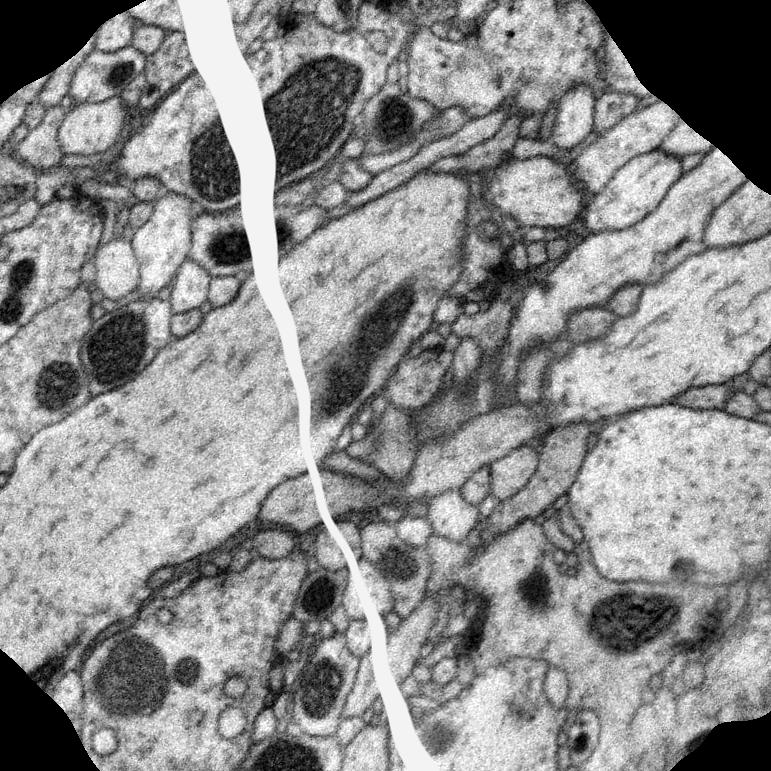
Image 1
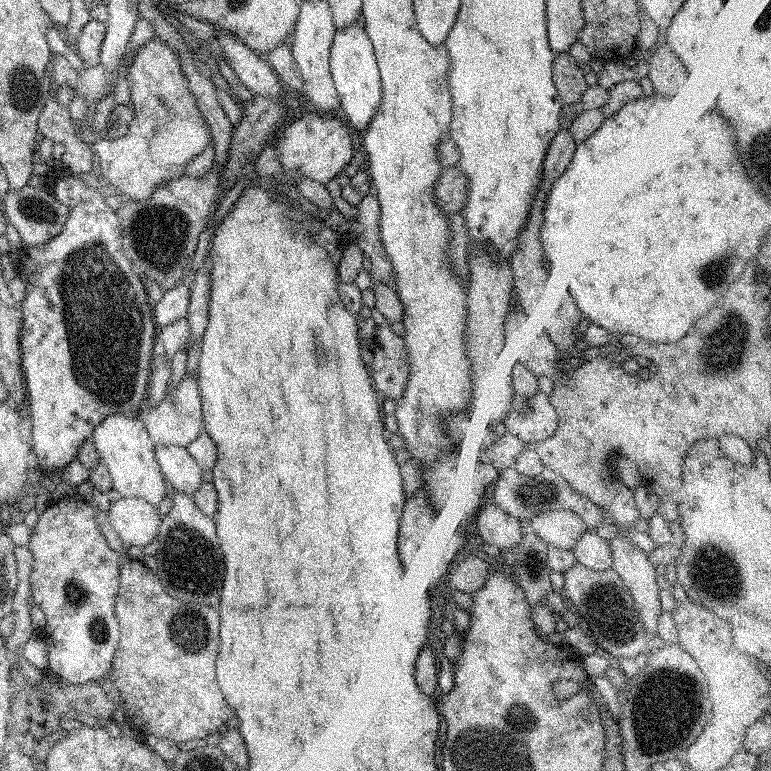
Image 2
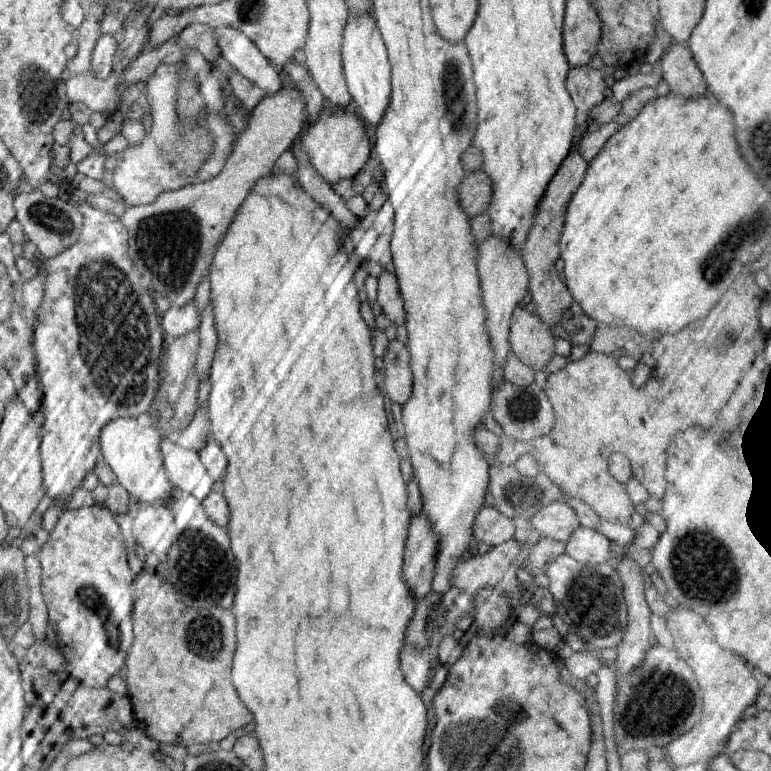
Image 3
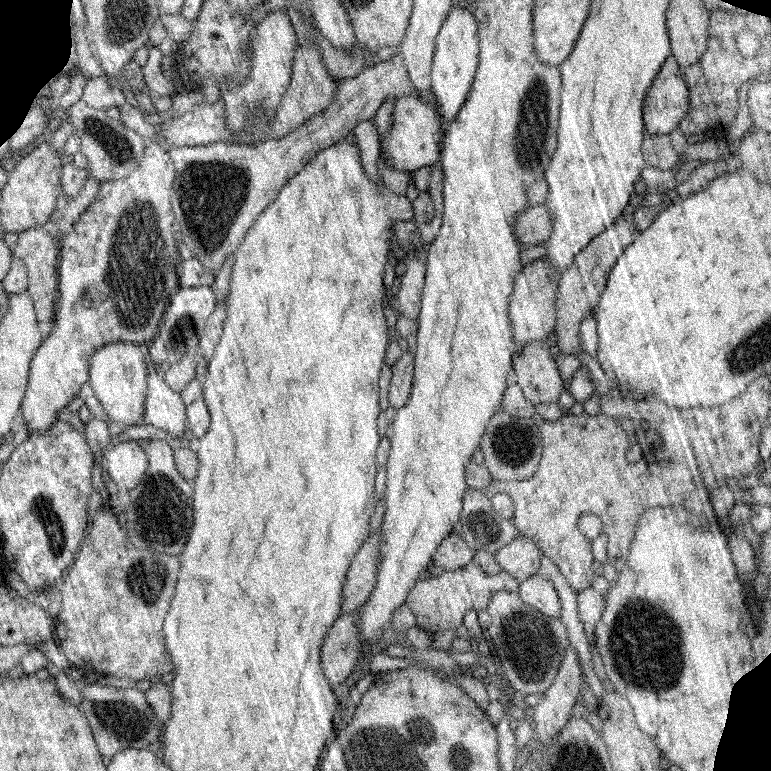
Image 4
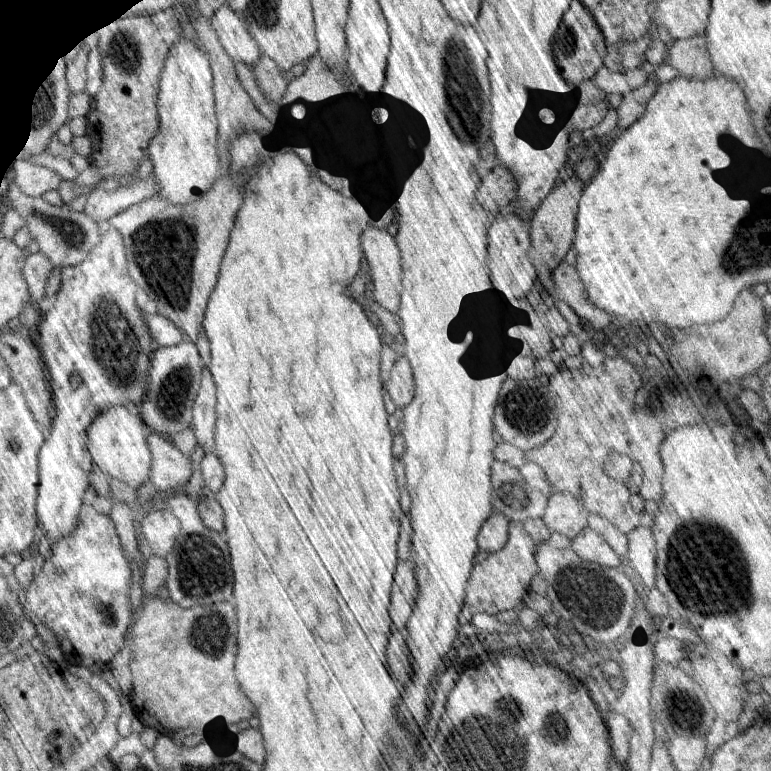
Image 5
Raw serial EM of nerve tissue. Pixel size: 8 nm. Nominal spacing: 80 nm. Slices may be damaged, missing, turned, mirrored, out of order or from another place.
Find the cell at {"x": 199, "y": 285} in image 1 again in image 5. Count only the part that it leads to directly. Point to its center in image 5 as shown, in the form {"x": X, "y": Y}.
{"x": 170, "y": 470}

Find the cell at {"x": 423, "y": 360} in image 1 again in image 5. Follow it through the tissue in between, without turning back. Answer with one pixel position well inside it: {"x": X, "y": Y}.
{"x": 401, "y": 386}

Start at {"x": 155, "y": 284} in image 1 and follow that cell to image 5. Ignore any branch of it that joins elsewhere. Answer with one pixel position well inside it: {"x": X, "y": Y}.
{"x": 117, "y": 441}

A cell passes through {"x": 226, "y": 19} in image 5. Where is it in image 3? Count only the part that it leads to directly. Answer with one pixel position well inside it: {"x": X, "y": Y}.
{"x": 237, "y": 49}

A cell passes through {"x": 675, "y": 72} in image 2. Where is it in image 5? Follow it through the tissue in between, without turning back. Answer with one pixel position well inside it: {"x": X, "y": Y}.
{"x": 690, "y": 58}

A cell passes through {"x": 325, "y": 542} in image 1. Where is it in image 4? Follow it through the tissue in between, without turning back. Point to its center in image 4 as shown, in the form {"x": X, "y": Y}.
{"x": 453, "y": 555}

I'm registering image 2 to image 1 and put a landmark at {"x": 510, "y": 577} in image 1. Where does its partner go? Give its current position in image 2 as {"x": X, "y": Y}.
{"x": 616, "y": 418}

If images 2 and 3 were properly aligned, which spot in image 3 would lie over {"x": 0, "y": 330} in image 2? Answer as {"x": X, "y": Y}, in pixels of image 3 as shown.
{"x": 9, "y": 335}

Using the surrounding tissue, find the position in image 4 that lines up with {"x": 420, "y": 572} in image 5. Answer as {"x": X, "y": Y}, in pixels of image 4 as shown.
{"x": 370, "y": 574}

